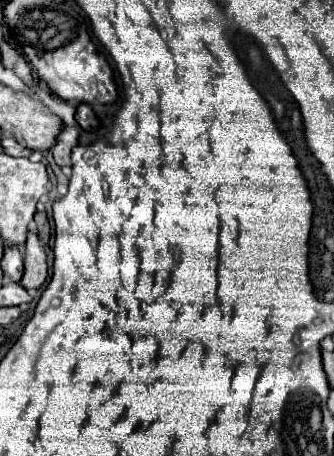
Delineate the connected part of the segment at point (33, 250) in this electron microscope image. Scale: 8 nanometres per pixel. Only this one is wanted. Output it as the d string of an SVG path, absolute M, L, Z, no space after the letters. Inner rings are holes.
M29 234L27 238L27 252L25 252L25 274L23 274L23 288L37 290L47 280L47 262L45 250L37 234Z

